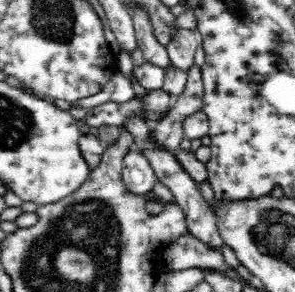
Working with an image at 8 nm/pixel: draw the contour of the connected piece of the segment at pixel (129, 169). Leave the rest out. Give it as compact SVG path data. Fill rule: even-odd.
M134 147L124 155L122 179L134 194L152 191L157 177L149 161Z

